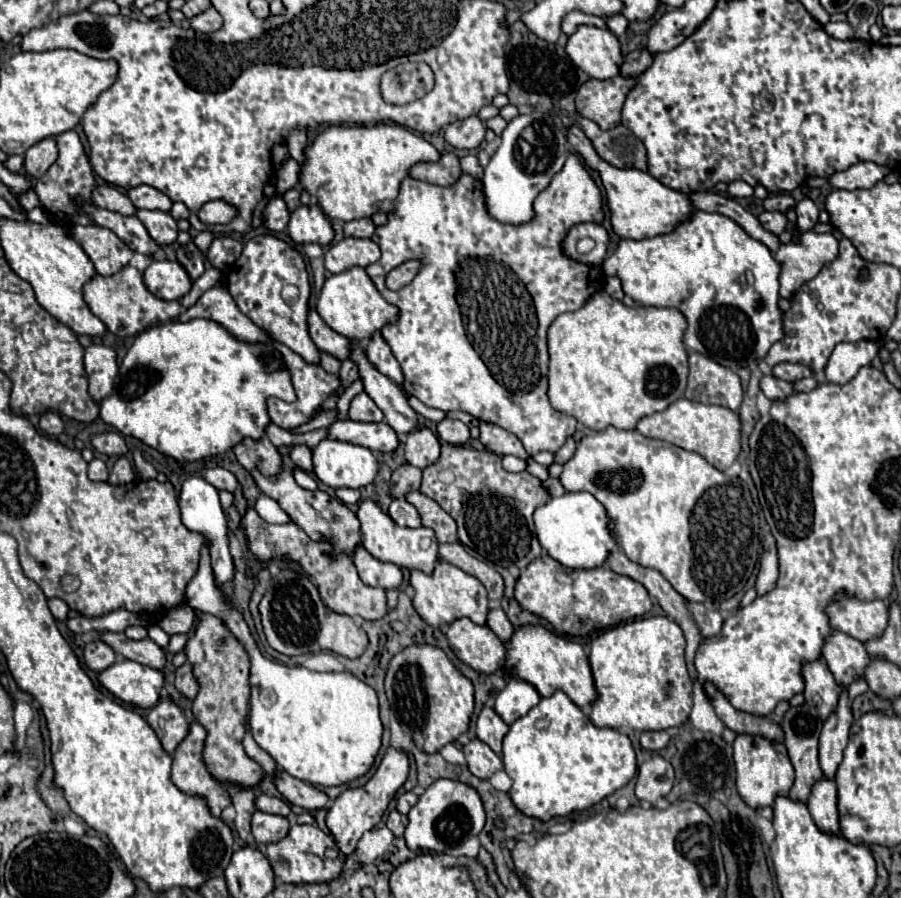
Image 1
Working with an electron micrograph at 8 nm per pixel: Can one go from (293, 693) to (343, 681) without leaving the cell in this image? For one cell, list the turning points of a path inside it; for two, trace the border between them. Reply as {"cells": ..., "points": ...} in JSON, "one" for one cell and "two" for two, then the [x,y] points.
{"cells":"one","points":[[317,685]]}

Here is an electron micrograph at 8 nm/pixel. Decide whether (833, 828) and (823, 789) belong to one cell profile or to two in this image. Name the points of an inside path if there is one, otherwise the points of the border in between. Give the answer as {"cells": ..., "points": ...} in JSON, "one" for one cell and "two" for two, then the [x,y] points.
{"cells":"one","points":[[831,795]]}

